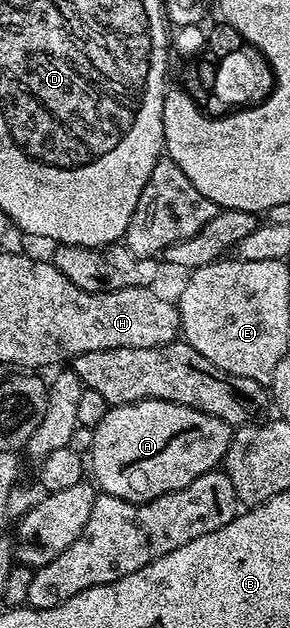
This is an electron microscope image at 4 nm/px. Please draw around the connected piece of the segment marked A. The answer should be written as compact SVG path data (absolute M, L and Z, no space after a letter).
M166 400L115 404L104 410L106 412L102 414L101 421L92 425L93 441L87 453L87 464L91 476L92 472L94 476L92 479L104 495L123 498L136 504L146 504L163 494L183 490L183 486L191 486L195 478L214 471L224 461L234 434L234 429L227 421Z

